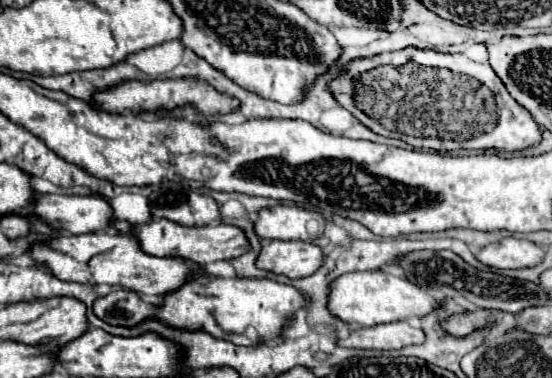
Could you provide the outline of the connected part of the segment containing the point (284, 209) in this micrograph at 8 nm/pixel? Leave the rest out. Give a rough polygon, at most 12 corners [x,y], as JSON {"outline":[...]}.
{"outline":[[276,205],[258,213],[264,239],[314,241],[326,219],[312,209]]}

